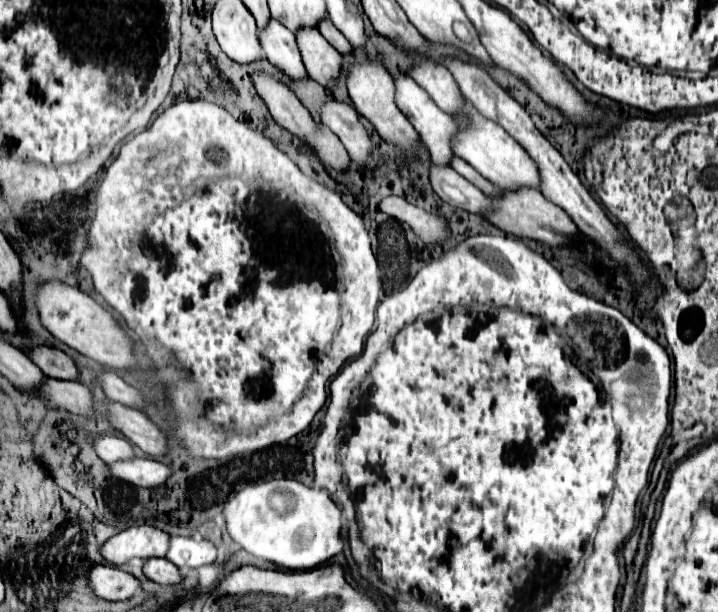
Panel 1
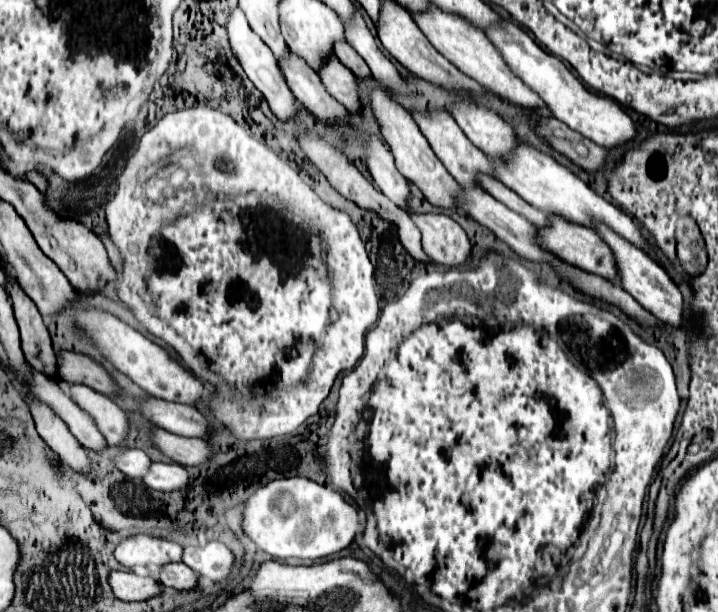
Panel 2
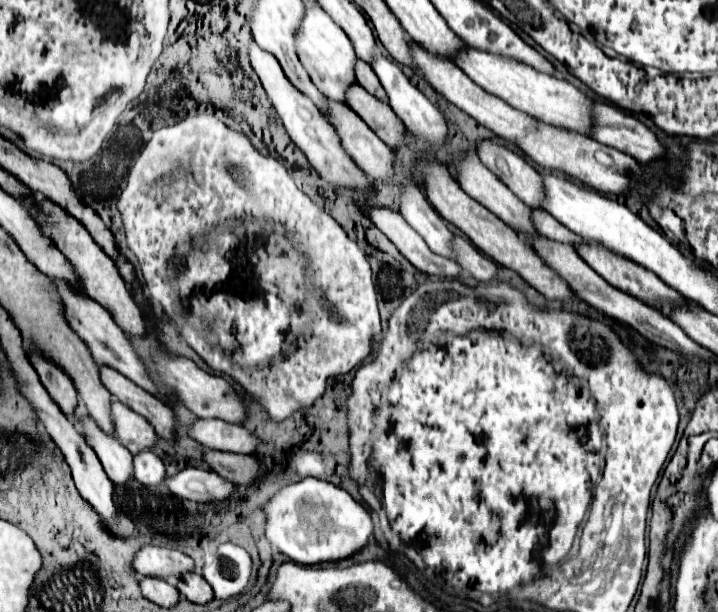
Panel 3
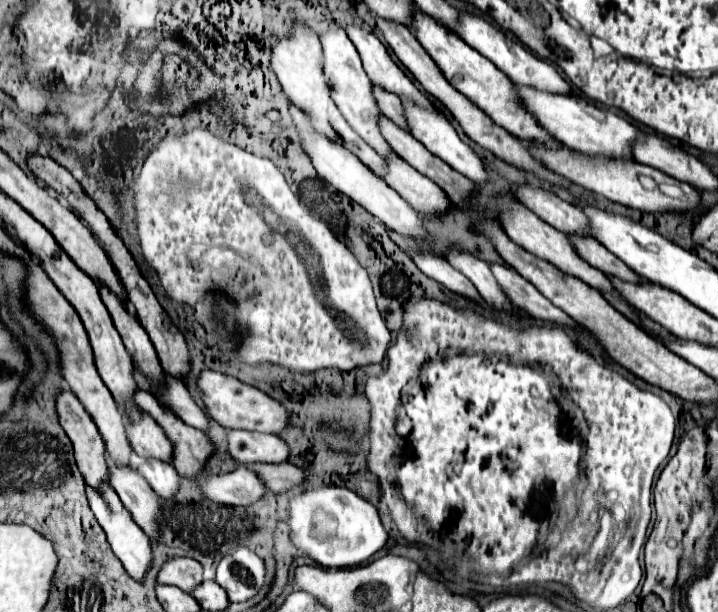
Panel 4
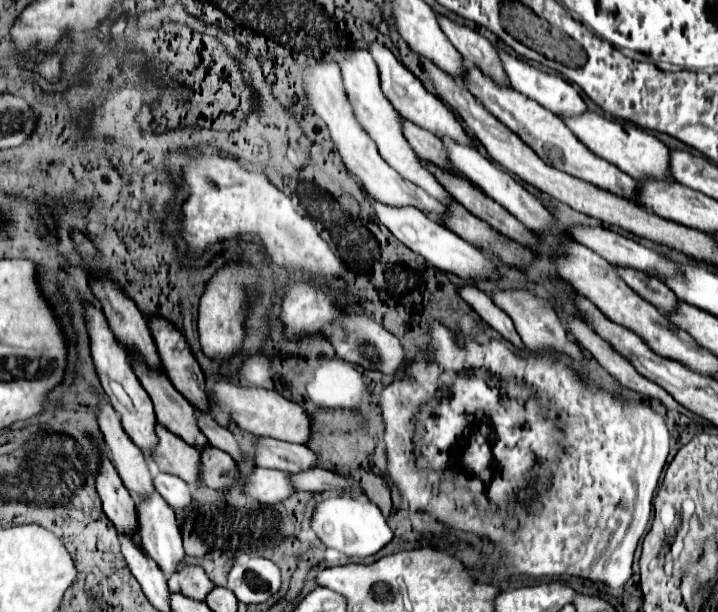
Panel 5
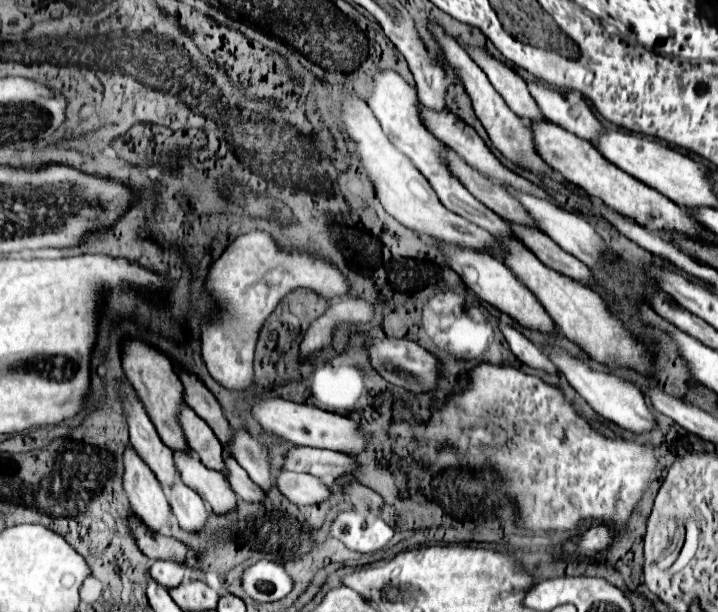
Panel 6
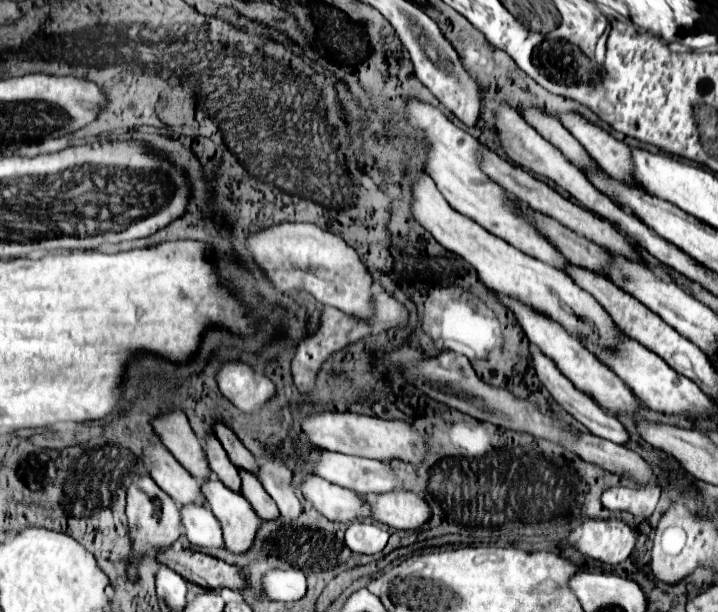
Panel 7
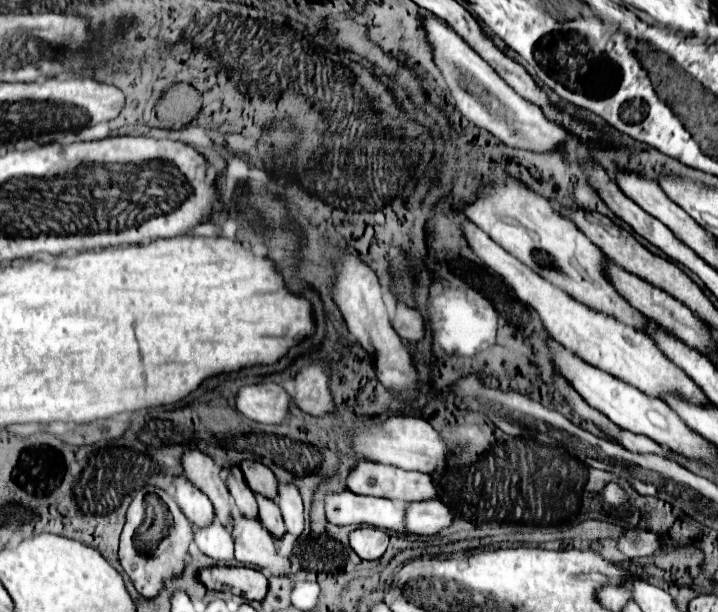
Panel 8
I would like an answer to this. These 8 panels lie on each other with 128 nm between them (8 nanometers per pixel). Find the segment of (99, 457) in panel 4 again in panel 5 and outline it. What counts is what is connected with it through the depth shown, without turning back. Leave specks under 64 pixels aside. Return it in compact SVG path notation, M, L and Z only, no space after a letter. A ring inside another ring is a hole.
M104 456L104 464L100 464L100 476L98 476L96 488L102 498L104 512L116 526L118 534L138 536L136 504L134 504L130 492L124 488L112 462L106 456Z

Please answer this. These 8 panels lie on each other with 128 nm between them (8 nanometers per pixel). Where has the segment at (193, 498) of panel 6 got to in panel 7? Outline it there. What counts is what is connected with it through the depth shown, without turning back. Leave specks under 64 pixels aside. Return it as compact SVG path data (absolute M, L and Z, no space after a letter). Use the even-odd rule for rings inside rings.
M184 506L180 508L184 534L190 544L198 548L224 548L222 528L214 518L210 508L204 506Z

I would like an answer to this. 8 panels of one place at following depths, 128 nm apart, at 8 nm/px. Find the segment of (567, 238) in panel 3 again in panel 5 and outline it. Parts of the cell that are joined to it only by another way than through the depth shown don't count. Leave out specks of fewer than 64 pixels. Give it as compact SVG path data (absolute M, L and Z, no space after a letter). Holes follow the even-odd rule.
M614 266L614 268L616 268L616 272L620 272L620 276L624 276L626 284L634 292L638 292L644 300L648 300L652 306L660 308L662 312L666 312L666 314L672 312L676 302L680 302L674 296L674 292L666 284L656 280L654 276L648 276L640 270L632 270L632 268L620 268L620 266Z

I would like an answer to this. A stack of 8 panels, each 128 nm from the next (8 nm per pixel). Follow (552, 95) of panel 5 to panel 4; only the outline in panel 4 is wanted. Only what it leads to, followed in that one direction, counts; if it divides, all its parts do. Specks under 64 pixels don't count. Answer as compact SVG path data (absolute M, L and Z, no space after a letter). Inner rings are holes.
M458 12L460 14L460 28L458 28L458 34L460 38L470 44L474 50L478 50L482 56L486 56L496 68L500 68L514 84L520 84L520 86L530 86L530 88L536 88L540 92L552 92L552 94L572 94L572 86L558 74L558 70L536 58L532 52L528 52L524 46L520 46L518 42L512 42L502 30L494 28L492 24L488 24L486 20L482 20L480 16L472 16L472 14L466 14L466 12Z

